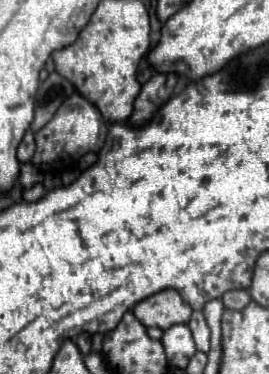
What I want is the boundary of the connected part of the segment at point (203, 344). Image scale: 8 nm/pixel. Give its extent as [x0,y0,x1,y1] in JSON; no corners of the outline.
[188,312,210,354]

